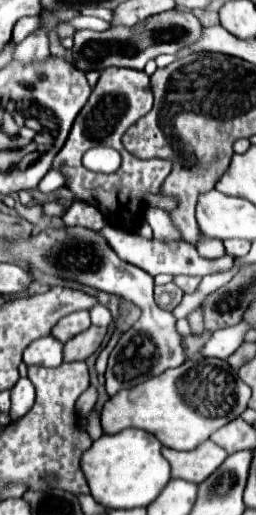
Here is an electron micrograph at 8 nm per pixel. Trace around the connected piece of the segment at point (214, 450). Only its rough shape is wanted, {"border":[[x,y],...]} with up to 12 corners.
{"border":[[206,440],[190,452],[162,448],[172,478],[198,484],[226,460]]}

